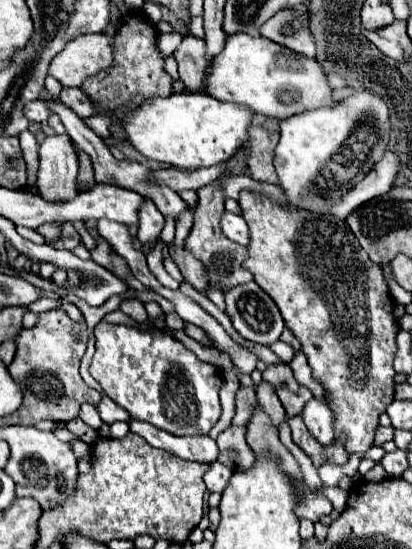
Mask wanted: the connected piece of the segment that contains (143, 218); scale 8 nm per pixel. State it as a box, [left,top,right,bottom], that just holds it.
[138,199,164,243]

